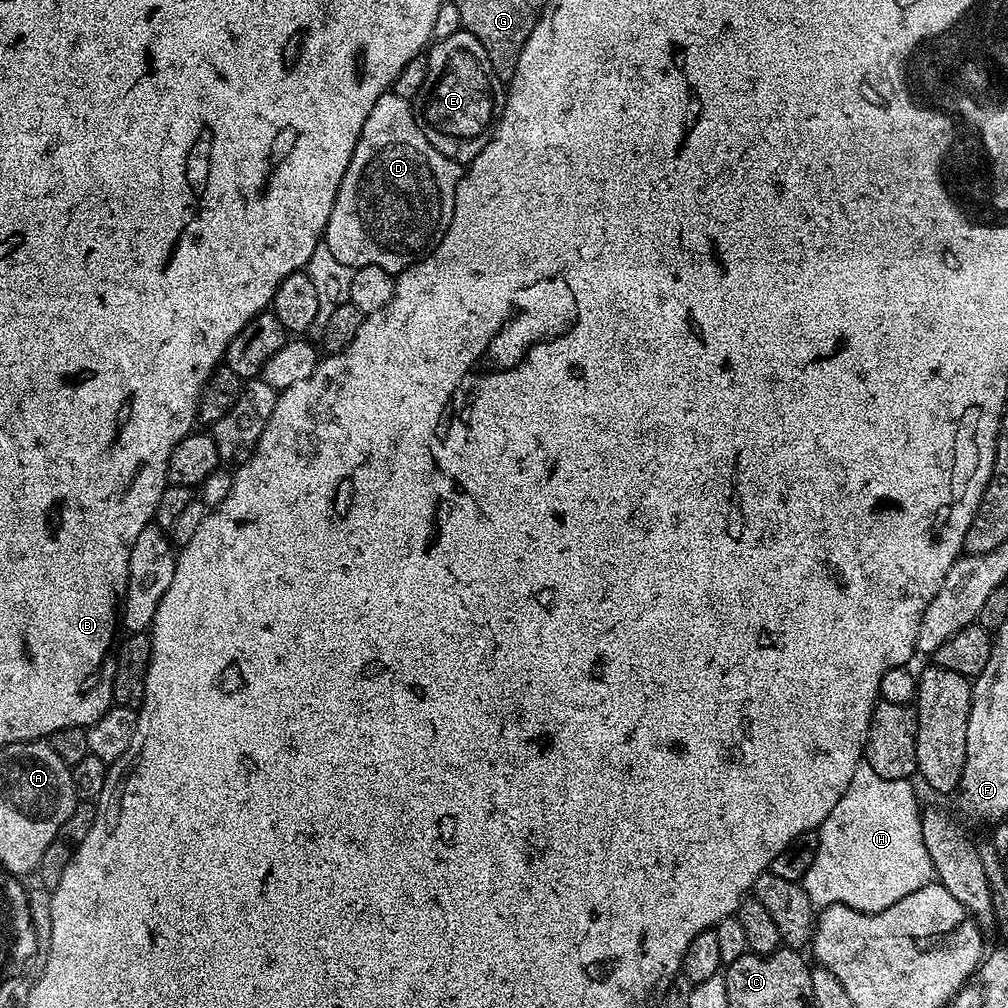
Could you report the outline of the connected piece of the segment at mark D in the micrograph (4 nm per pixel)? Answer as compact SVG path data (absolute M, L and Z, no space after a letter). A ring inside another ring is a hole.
M389 90L378 98L378 102L374 102L374 110L370 110L370 118L366 118L366 126L362 126L358 146L354 146L350 166L346 166L346 174L342 178L342 182L338 186L338 194L334 198L334 210L330 210L330 218L324 231L323 243L327 244L330 254L334 254L334 258L338 258L338 262L342 262L348 268L355 270L362 266L382 266L382 270L399 274L415 264L421 256L427 256L436 247L436 243L446 234L454 214L454 198L461 175L462 165L458 161L446 158L446 154L434 150L434 146L430 146L426 134L422 134L422 130L418 126L413 105L409 101L398 98L395 92Z

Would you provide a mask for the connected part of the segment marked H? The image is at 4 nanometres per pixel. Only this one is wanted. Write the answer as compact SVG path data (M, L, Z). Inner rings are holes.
M863 762L856 767L846 794L838 798L838 806L830 810L818 829L818 854L814 854L814 866L806 870L802 881L813 906L823 910L831 904L845 904L859 912L881 912L894 906L894 902L902 902L906 894L933 883L932 859L926 854L926 842L922 842L922 804L916 801L912 783L911 779L882 778Z

